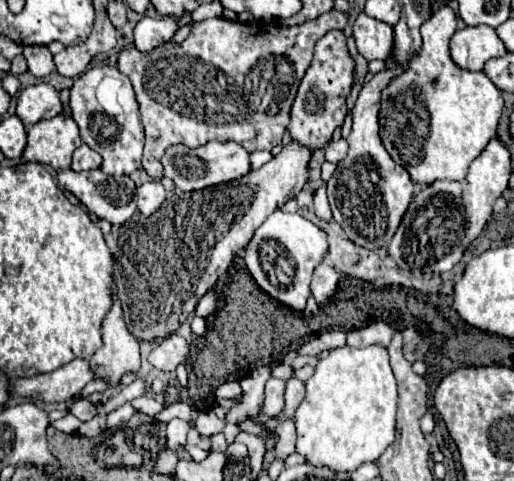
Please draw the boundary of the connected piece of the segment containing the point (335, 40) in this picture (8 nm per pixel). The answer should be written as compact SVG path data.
M329 31L315 43L313 63L301 79L295 103L291 107L289 133L297 143L317 149L331 141L333 129L343 125L343 119L347 115L345 97L349 95L353 85L353 69L355 63L347 51L345 35L341 31Z

